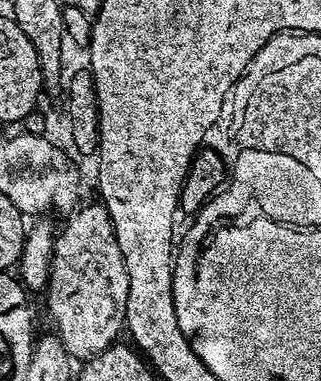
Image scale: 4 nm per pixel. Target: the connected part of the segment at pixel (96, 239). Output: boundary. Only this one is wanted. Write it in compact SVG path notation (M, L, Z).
M99 202L84 206L85 205L82 205L70 213L70 216L67 218L69 220L65 228L61 228L58 236L56 237L54 258L51 263L51 278L45 290L45 297L47 296L47 308L56 328L54 328L54 331L66 347L67 352L77 360L79 360L79 358L81 358L80 360L90 359L92 356L103 352L105 349L111 347L112 344L116 343L116 340L120 337L118 336L119 332L122 333L122 330L126 325L129 292L129 276L128 271L125 270L124 254L121 253L121 246L119 246L119 243L117 242L116 232L113 230L112 220L109 218L107 208Z

